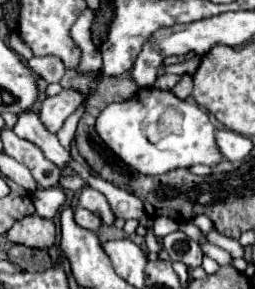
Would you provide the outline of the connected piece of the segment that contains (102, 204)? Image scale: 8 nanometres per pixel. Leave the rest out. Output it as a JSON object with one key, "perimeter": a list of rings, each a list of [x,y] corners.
{"perimeter":[[[82,187],[80,195],[78,195],[78,205],[92,211],[94,215],[98,215],[106,225],[114,223],[114,213],[110,213],[110,205],[106,201],[106,197],[102,197],[102,193],[98,193],[92,187]]]}

